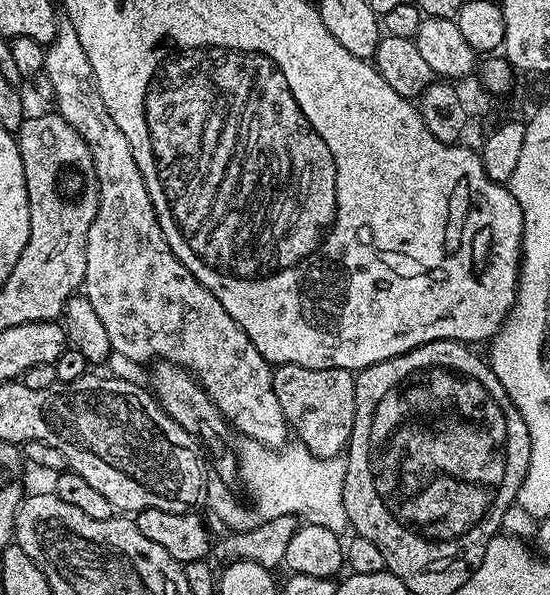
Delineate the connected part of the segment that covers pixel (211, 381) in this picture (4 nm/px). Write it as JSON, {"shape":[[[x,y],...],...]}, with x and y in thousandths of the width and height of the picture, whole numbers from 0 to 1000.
{"shape":[[[109,35],[100,45],[98,64],[84,72],[78,124],[100,163],[98,183],[140,220],[147,235],[155,235],[169,269],[173,299],[180,304],[180,348],[162,383],[149,486],[162,511],[169,511],[184,545],[191,545],[191,558],[198,558],[204,590],[258,612],[295,605],[347,624],[415,711],[427,723],[436,723],[436,731],[495,753],[520,751],[525,718],[511,692],[511,672],[504,672],[496,659],[495,610],[484,608],[475,592],[460,585],[453,565],[435,550],[431,538],[402,518],[402,504],[371,484],[307,417],[256,296],[256,282],[249,282],[249,269],[242,269],[242,249],[235,249],[235,235],[227,235],[220,215],[205,208],[205,195],[198,195],[191,168],[184,168],[176,155],[155,81],[147,81],[147,67],[140,67],[140,54],[129,37]]]}

